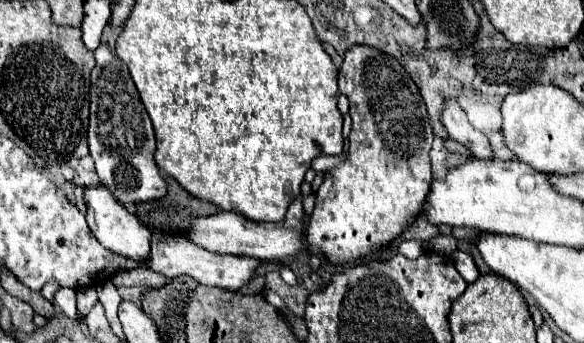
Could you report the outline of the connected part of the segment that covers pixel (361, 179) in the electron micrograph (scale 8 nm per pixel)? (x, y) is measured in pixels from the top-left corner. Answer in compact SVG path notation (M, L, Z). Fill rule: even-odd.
M350 47L340 67L338 85L340 93L350 101L350 151L342 165L326 173L326 179L316 193L316 205L306 233L306 253L324 257L330 265L344 265L362 259L398 239L420 217L432 181L428 157L432 127L422 95L406 69L390 55L372 47Z

